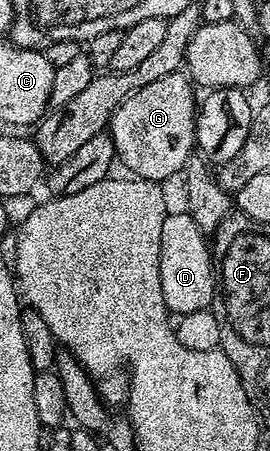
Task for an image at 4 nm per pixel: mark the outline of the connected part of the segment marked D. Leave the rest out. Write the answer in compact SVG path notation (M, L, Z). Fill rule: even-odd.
M167 211L164 226L160 226L160 290L164 294L167 313L179 317L184 314L192 314L195 310L210 308L214 302L215 287L216 277L214 275L212 248L207 237L203 236L196 226L196 222L192 222L189 211Z

